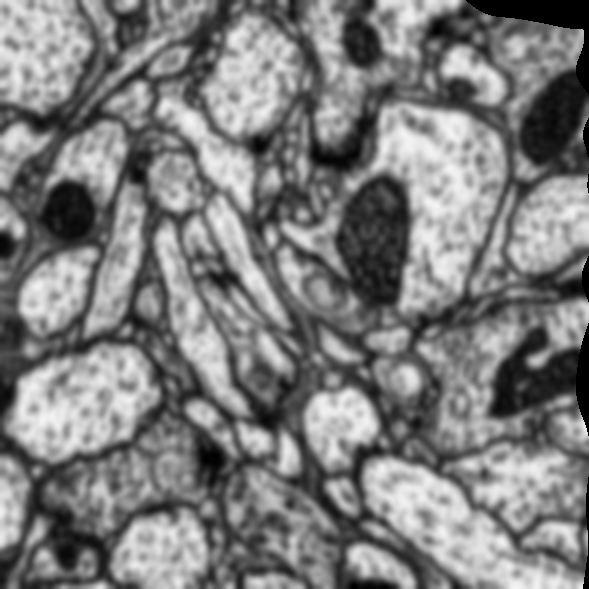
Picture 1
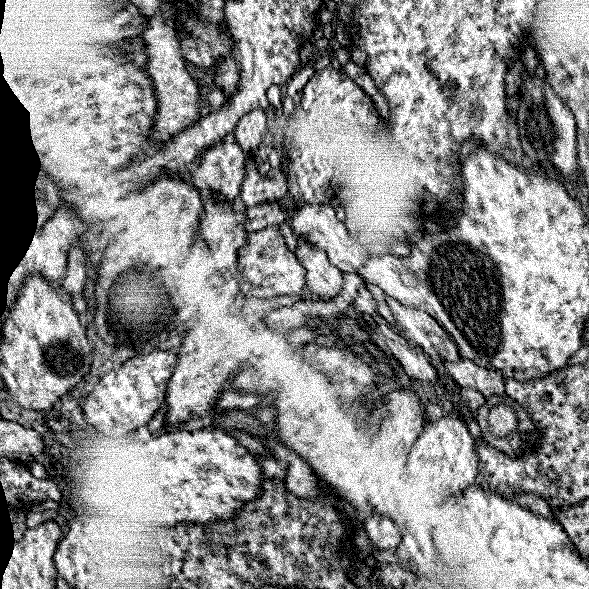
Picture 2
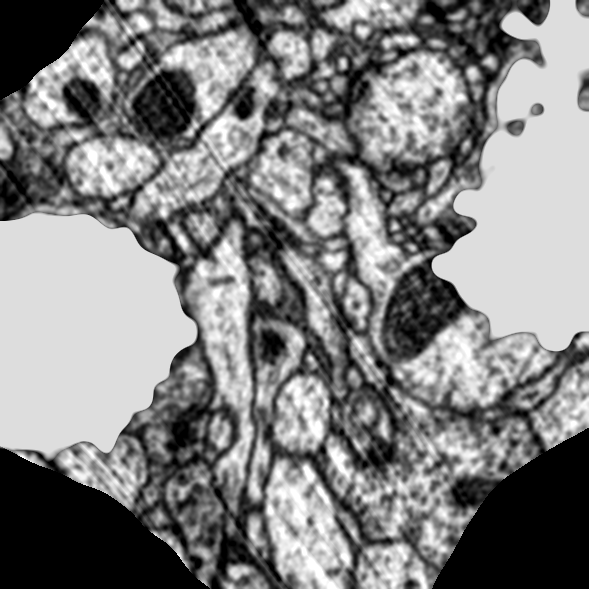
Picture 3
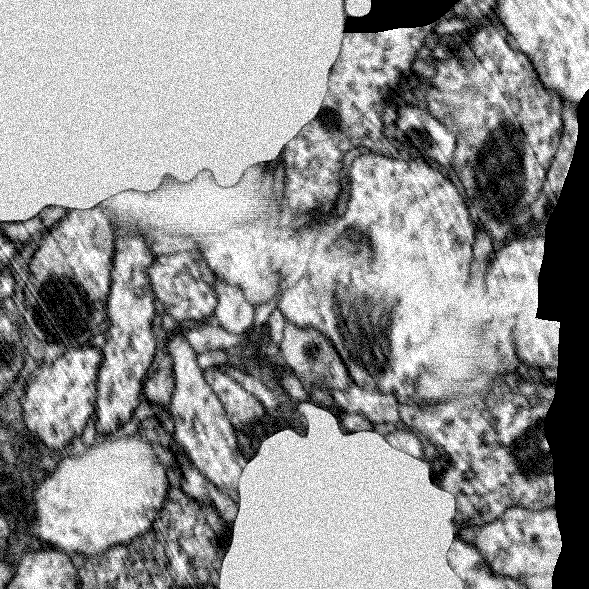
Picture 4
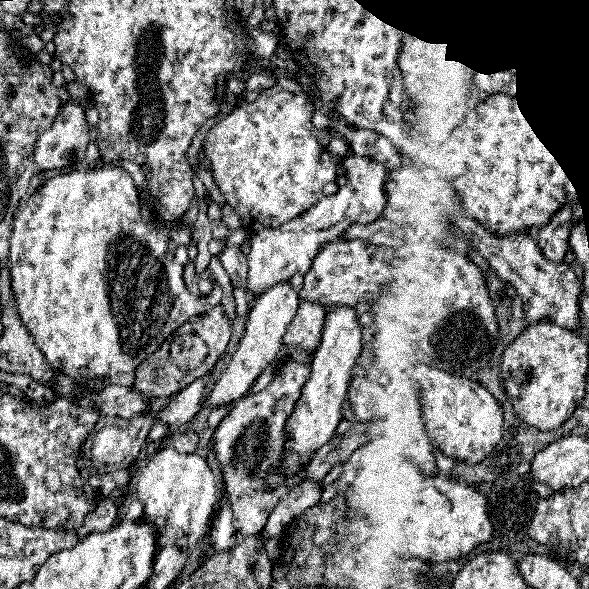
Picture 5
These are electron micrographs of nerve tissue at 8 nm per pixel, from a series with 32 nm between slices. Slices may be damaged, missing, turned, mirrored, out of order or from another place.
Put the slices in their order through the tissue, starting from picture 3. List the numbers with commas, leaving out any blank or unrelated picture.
3, 2, 4, 1, 5

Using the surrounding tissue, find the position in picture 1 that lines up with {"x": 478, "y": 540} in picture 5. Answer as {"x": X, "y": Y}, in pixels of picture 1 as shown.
{"x": 17, "y": 436}

